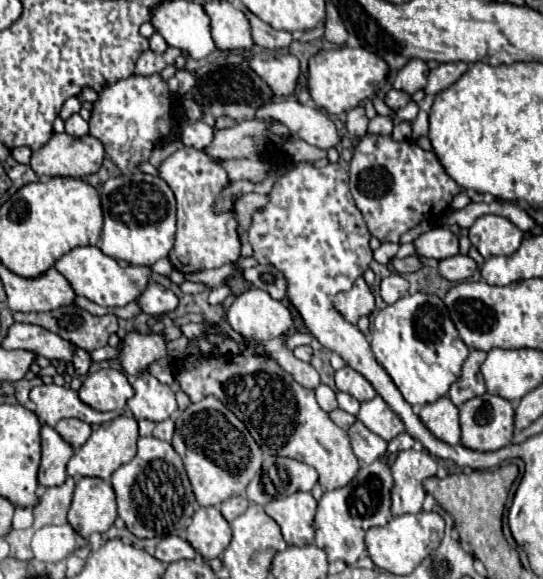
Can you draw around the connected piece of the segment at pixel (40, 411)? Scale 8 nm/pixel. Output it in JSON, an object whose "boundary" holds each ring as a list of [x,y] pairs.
{"boundary":[[[42,384],[30,390],[30,400],[34,402],[34,414],[40,422],[56,426],[64,418],[78,418],[88,424],[102,424],[104,420],[114,418],[118,412],[102,414],[92,410],[78,398],[78,392],[72,388],[56,386],[56,384]]]}

